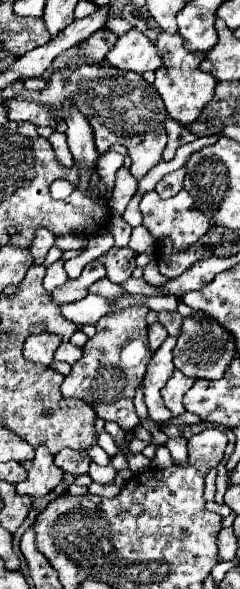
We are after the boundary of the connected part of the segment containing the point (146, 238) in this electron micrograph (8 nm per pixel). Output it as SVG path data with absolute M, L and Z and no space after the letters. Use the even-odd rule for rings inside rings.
M137 226L131 234L131 242L129 242L129 248L137 254L141 252L153 252L155 250L155 244L157 244L157 238L145 228L145 226Z

